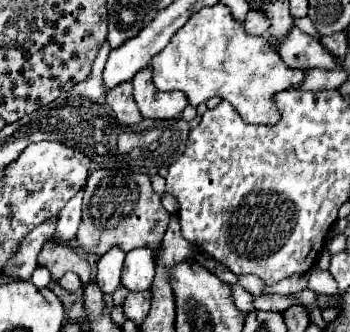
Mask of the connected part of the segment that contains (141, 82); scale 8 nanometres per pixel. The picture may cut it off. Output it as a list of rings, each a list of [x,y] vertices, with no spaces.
[[[144,67],[132,79],[134,83],[134,99],[142,117],[148,119],[174,119],[180,117],[188,99],[180,91],[160,93],[152,81],[152,67]]]

